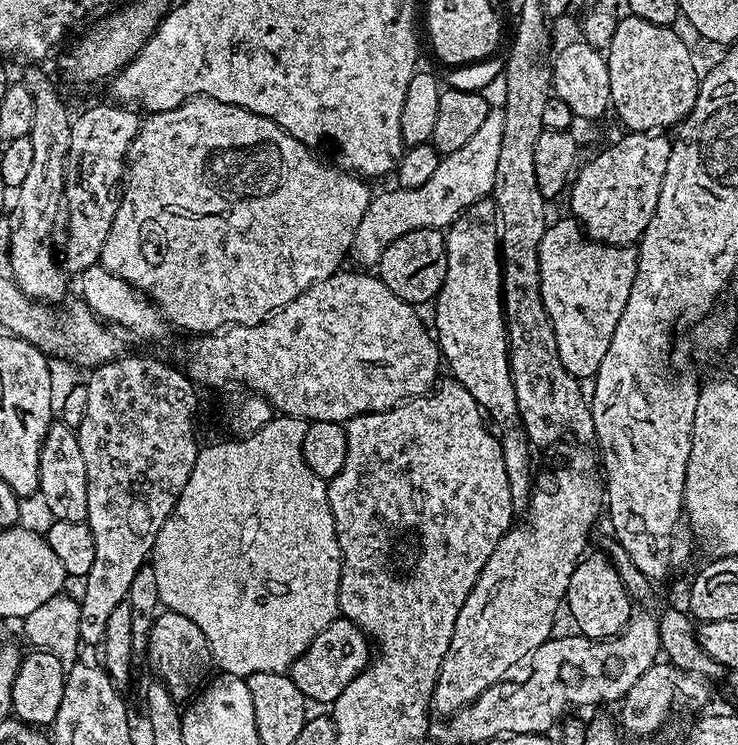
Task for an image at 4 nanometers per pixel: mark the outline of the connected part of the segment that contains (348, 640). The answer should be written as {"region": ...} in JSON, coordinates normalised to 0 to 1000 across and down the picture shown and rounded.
{"region":[[[457,830],[436,846],[436,851],[431,851],[431,856],[425,856],[425,862],[420,862],[420,867],[415,867],[412,877],[397,889],[393,906],[398,921],[409,926],[413,941],[430,940],[447,948],[458,932],[463,932],[463,926],[469,926],[469,921],[474,921],[474,915],[480,915],[480,910],[497,897],[500,885],[500,855],[480,835]]]}

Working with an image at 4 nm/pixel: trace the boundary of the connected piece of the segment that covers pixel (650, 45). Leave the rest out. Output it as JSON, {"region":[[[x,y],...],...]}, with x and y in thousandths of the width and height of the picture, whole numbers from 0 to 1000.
{"region":[[[846,19],[835,28],[832,51],[827,51],[821,66],[824,98],[827,99],[827,141],[828,149],[835,149],[835,156],[847,168],[850,176],[869,176],[867,156],[874,161],[874,168],[894,169],[898,161],[920,162],[932,154],[946,132],[950,103],[943,102],[943,86],[938,82],[938,70],[932,59],[915,43],[915,36],[888,34],[873,24],[855,19]]]}

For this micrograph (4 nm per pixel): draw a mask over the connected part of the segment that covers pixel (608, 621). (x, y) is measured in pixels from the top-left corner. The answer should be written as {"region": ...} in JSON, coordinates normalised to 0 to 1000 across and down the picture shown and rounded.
{"region":[[[797,744],[782,756],[778,770],[772,770],[767,821],[768,816],[785,852],[797,854],[802,859],[825,859],[837,852],[856,828],[859,807],[851,799],[848,787],[843,787],[843,776],[837,776],[837,765],[829,753],[817,744]]]}

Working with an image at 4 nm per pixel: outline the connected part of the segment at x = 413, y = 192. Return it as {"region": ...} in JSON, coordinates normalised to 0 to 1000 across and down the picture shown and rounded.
{"region":[[[663,149],[659,164],[642,179],[642,185],[626,196],[626,201],[615,201],[615,207],[598,213],[593,228],[583,238],[583,244],[565,252],[533,251],[533,258],[515,258],[503,264],[496,287],[491,287],[491,298],[485,298],[482,318],[476,337],[493,354],[514,356],[518,336],[534,325],[534,319],[545,319],[545,314],[556,314],[556,309],[573,306],[606,307],[626,285],[649,268],[657,267],[669,250],[669,228],[675,228],[675,205],[680,196],[682,149]]]}

